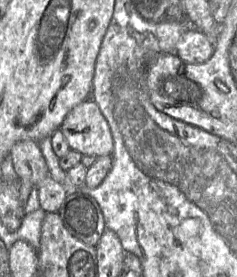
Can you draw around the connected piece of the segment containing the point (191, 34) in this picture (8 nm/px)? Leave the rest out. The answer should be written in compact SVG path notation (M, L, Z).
M189 27L177 41L176 55L185 63L201 64L207 61L214 51L214 45L201 31Z

